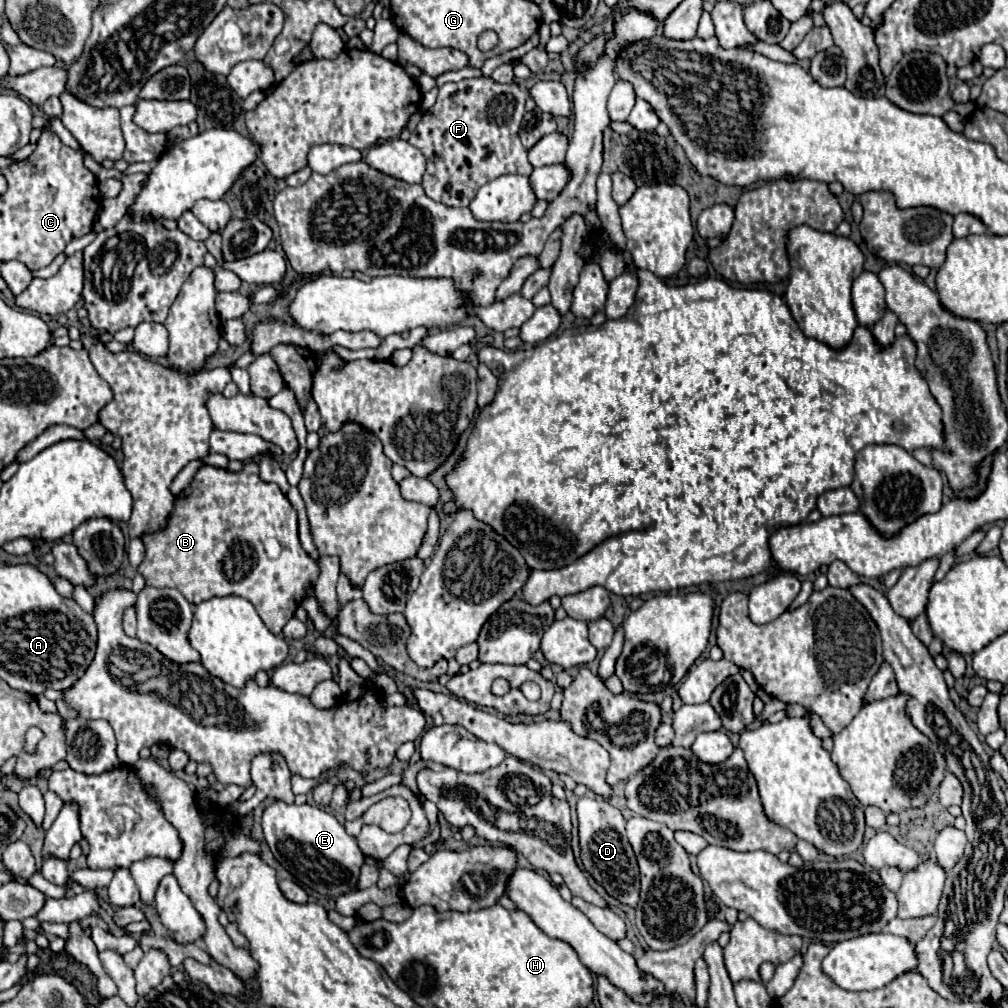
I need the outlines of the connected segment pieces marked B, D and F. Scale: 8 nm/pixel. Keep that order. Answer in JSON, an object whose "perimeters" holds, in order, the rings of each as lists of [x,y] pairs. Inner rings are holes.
{"perimeters":[[[[254,460],[244,462],[242,470],[238,472],[214,466],[200,466],[190,486],[176,496],[174,510],[168,516],[164,528],[144,534],[142,542],[146,548],[146,556],[136,570],[144,576],[148,586],[176,588],[192,604],[200,604],[214,596],[242,596],[252,602],[272,634],[282,632],[284,624],[294,616],[296,608],[306,598],[306,588],[314,586],[320,574],[318,564],[300,546],[296,510],[276,484],[264,482],[260,478],[258,464]],[[268,538],[276,538],[282,546],[282,552],[276,560],[270,558],[264,550]]],[[[588,796],[578,800],[576,812],[578,812],[578,836],[580,836],[580,860],[586,872],[598,884],[602,884],[602,888],[610,896],[614,896],[622,904],[636,908],[638,892],[640,892],[640,872],[632,846],[626,838],[626,828],[624,828],[626,822],[622,812],[606,800],[588,798]]],[[[480,76],[460,82],[448,82],[440,88],[436,104],[424,112],[420,124],[410,136],[410,144],[416,146],[426,158],[426,172],[422,178],[422,188],[428,198],[442,202],[446,206],[468,206],[476,188],[484,186],[490,180],[496,180],[504,174],[532,174],[532,164],[528,162],[528,154],[518,138],[520,120],[524,116],[526,92],[518,88],[518,84],[498,84],[492,78]]]]}

